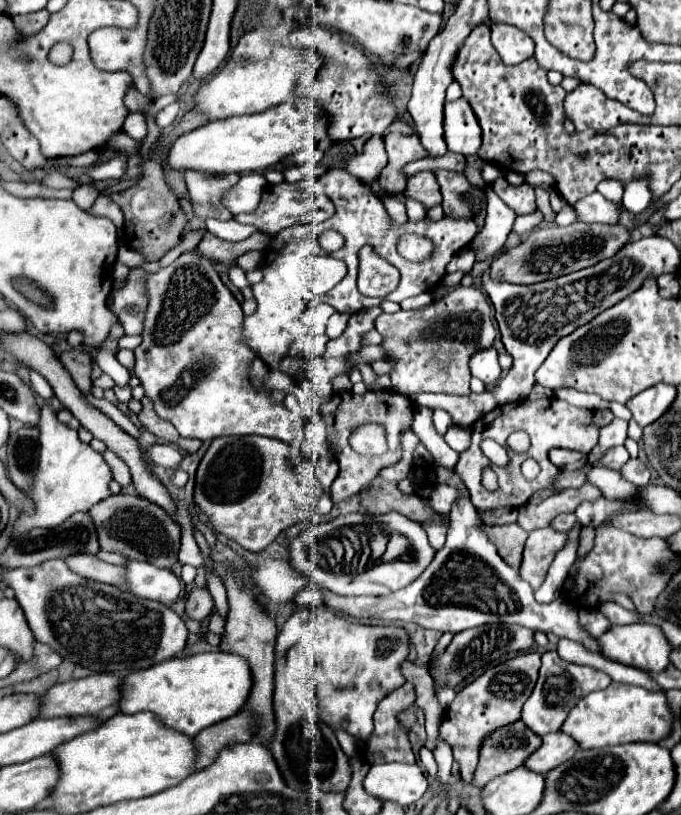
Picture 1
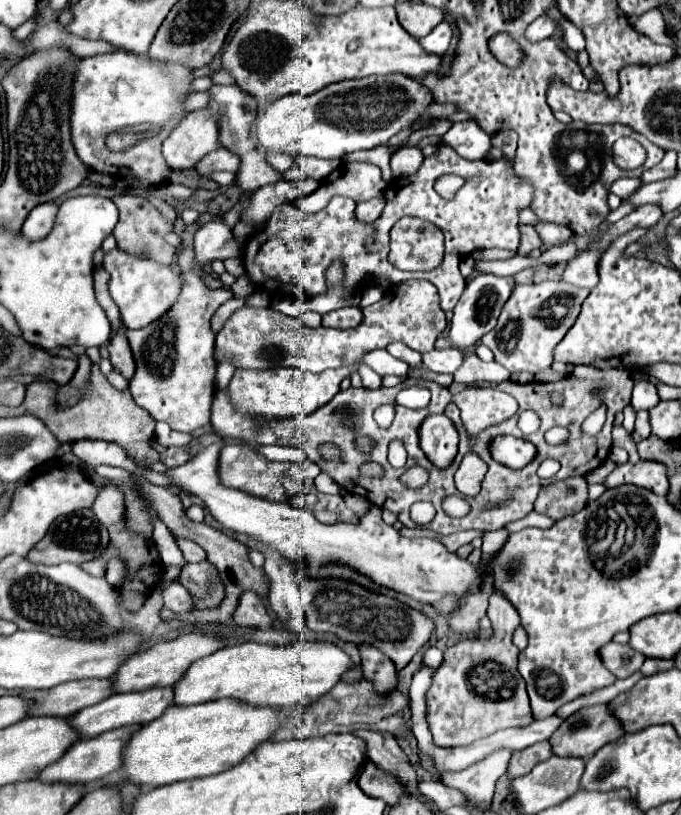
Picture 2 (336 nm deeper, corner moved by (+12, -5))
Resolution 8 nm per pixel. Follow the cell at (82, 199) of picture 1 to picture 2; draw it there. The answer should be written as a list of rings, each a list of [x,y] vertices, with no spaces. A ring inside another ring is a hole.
[[[43,203],[43,205],[37,205],[25,219],[23,227],[21,227],[21,233],[27,241],[37,241],[37,239],[43,239],[49,235],[51,227],[53,227],[53,221],[55,221],[55,215],[57,215],[57,205],[53,203]]]

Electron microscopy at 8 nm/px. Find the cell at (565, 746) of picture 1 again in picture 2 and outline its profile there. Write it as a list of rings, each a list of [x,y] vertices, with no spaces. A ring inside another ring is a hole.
[[[601,703],[601,705],[583,707],[577,713],[573,713],[571,717],[567,717],[559,725],[559,729],[551,735],[549,743],[551,743],[555,755],[587,759],[587,757],[593,757],[597,753],[597,749],[601,749],[603,745],[619,739],[619,735],[625,735],[625,729],[623,729],[621,721],[615,719],[615,715],[611,713],[611,705],[609,703]]]

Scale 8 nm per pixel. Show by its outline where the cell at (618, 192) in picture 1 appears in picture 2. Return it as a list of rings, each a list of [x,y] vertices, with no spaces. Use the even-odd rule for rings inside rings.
[[[623,177],[623,179],[617,179],[617,181],[611,185],[611,193],[615,193],[619,199],[627,199],[627,197],[631,197],[631,191],[635,191],[639,185],[641,185],[639,179]]]

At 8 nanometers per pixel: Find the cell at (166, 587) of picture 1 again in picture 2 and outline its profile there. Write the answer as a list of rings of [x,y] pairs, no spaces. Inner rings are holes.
[[[177,581],[171,583],[165,589],[163,601],[165,601],[165,607],[171,609],[173,613],[187,613],[187,611],[193,611],[195,609],[191,593],[187,593],[187,589],[181,583],[177,583]]]

